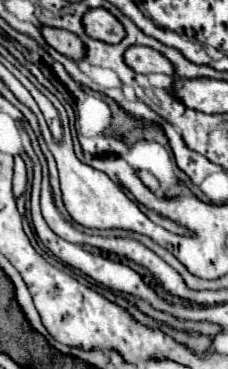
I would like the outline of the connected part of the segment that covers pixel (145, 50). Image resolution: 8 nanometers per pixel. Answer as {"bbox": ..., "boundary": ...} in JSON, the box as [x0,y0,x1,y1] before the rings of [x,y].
{"bbox":[124,46,174,78],"boundary":[[[130,46],[124,52],[124,62],[138,74],[150,74],[150,72],[162,72],[174,78],[172,64],[156,50],[148,46]]]}

